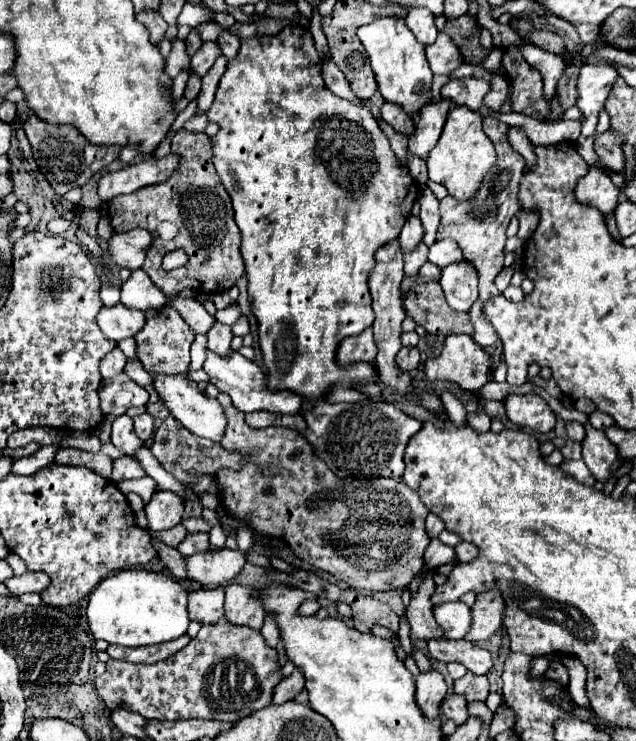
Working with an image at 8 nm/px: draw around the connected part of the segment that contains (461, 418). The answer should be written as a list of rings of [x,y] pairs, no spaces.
[[[448,389],[442,392],[441,400],[446,409],[448,418],[456,427],[462,427],[467,424],[467,412],[459,398]]]

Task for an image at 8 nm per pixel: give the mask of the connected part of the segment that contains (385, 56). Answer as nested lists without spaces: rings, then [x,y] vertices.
[[[384,16],[378,18],[364,28],[358,28],[358,38],[364,44],[374,74],[378,82],[378,90],[388,102],[400,104],[408,114],[416,114],[422,106],[430,100],[430,84],[432,84],[432,70],[426,64],[426,50],[424,44],[416,40],[416,36],[406,28],[406,20],[402,16]]]

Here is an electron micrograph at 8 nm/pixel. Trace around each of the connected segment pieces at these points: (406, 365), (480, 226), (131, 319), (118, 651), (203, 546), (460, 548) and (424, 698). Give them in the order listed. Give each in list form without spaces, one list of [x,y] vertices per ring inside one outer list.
[[[404,346],[404,348],[400,348],[400,352],[396,356],[396,362],[406,372],[416,370],[420,366],[420,350],[416,346]]]
[[[484,118],[484,132],[486,136],[492,140],[496,154],[498,154],[498,162],[496,166],[488,172],[488,176],[482,182],[482,188],[478,192],[478,196],[472,202],[458,202],[452,196],[446,196],[444,200],[440,200],[440,226],[438,226],[438,234],[436,240],[442,238],[452,238],[458,242],[458,246],[464,252],[464,258],[468,262],[474,264],[476,272],[478,272],[478,302],[470,308],[470,320],[474,324],[474,334],[472,340],[486,348],[492,346],[498,336],[494,332],[494,328],[490,326],[488,320],[484,320],[484,316],[480,314],[480,306],[486,298],[500,294],[494,278],[502,272],[504,268],[504,246],[506,246],[506,228],[508,222],[514,214],[520,212],[520,204],[518,204],[518,188],[520,188],[520,178],[524,174],[524,162],[522,156],[518,152],[512,150],[512,146],[508,144],[508,124],[496,120],[496,118]]]
[[[116,304],[112,308],[102,308],[100,314],[96,316],[100,330],[104,332],[104,336],[112,342],[120,342],[124,338],[136,336],[146,320],[144,320],[144,312],[126,308],[124,304]]]
[[[182,634],[178,640],[168,640],[166,644],[152,644],[146,648],[122,648],[122,646],[108,646],[108,654],[110,658],[118,658],[118,660],[128,660],[128,662],[144,662],[144,664],[154,664],[160,660],[166,660],[168,656],[176,654],[180,648],[184,648],[192,638],[188,634]]]
[[[206,532],[188,534],[186,540],[178,546],[178,550],[180,550],[184,556],[192,556],[192,554],[198,554],[198,552],[206,552],[206,550],[210,550],[208,534],[206,534]]]
[[[462,542],[454,550],[456,550],[456,558],[460,562],[470,562],[470,560],[474,560],[478,556],[478,548],[474,544],[470,544],[470,542]]]
[[[436,670],[420,672],[416,678],[416,702],[426,716],[438,716],[438,704],[444,700],[448,684],[444,676]]]

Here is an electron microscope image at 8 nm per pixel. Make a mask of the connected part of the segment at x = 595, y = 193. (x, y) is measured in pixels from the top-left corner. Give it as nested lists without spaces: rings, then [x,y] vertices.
[[[590,166],[588,174],[582,176],[582,180],[578,180],[574,194],[580,204],[594,206],[600,212],[608,214],[614,212],[620,190],[612,184],[610,176],[604,170],[600,170],[598,166]]]

